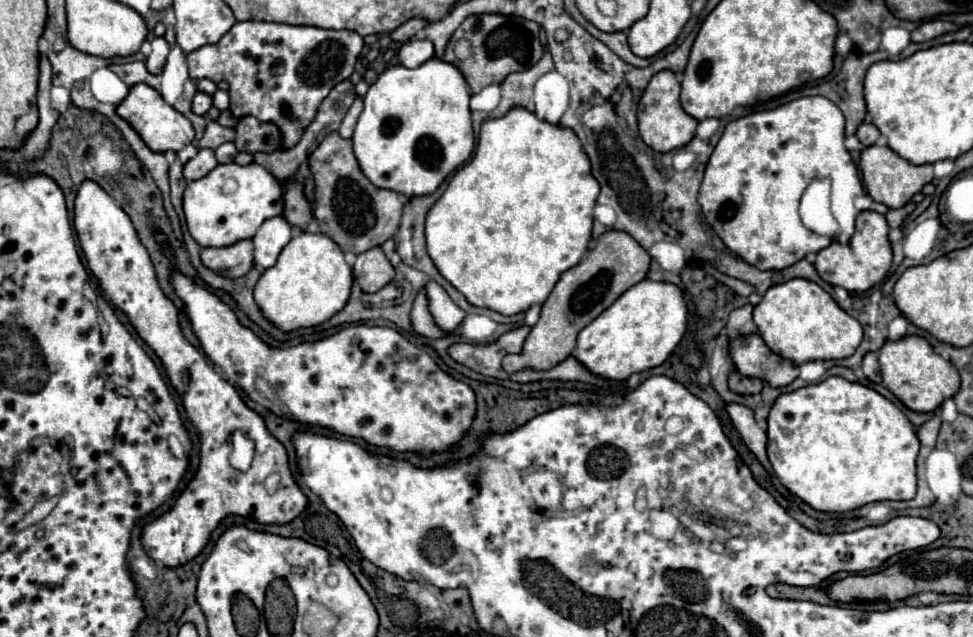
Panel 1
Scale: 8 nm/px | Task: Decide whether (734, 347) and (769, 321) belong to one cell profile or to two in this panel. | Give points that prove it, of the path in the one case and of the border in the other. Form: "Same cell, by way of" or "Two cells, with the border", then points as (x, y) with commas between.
Two cells, with the border (757, 332), (764, 340), (764, 343), (770, 348), (770, 351), (781, 355), (784, 359), (789, 359), (794, 365), (799, 366)

